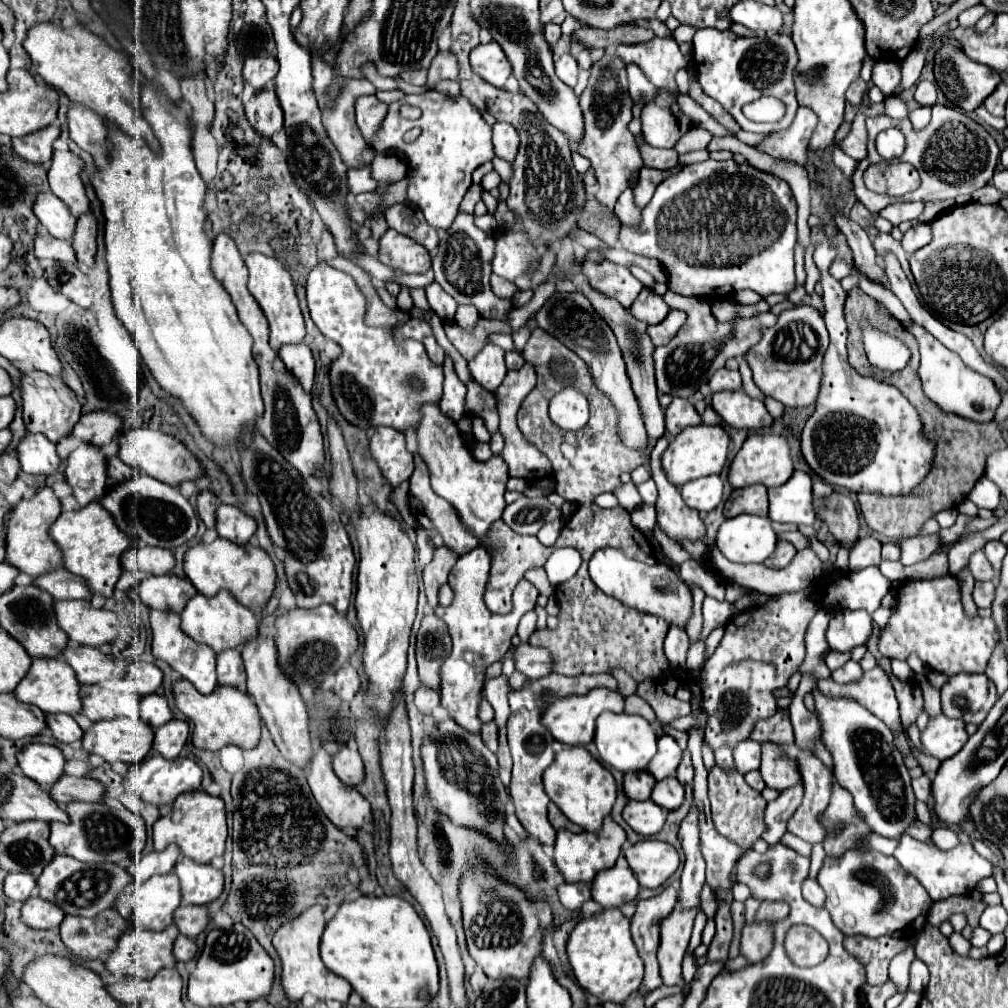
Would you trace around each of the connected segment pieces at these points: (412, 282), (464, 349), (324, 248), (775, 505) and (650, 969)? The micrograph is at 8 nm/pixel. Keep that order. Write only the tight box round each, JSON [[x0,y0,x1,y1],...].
[[397,274,433,288],[443,318,511,358],[317,230,337,262],[769,470,815,524],[631,886,677,994]]

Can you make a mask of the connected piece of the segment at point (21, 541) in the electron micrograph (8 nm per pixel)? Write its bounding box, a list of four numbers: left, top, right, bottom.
[5,486,63,580]

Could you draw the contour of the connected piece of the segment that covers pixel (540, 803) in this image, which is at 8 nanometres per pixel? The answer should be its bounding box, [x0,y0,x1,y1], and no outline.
[507,674,617,844]

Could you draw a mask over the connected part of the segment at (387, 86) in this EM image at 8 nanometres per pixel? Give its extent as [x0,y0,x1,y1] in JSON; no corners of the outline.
[365,76,395,90]

